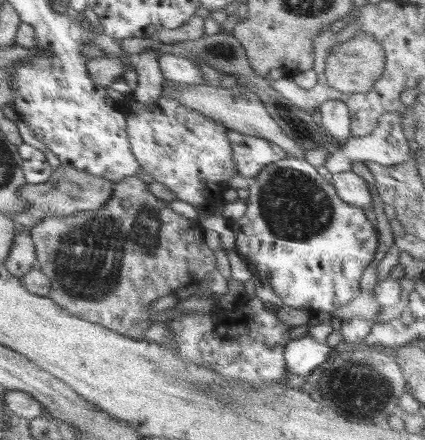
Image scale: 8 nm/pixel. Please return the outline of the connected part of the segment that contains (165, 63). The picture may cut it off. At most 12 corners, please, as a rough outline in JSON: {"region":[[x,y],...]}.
{"region":[[166,53],[158,64],[166,80],[204,85],[191,59]]}

